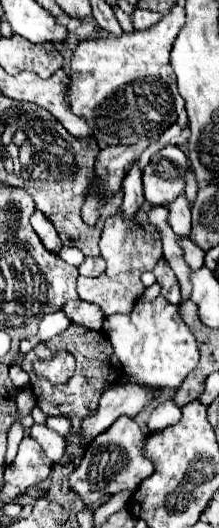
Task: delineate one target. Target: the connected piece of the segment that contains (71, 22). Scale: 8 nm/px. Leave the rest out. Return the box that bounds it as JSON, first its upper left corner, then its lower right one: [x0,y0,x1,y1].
[63,17,97,41]

